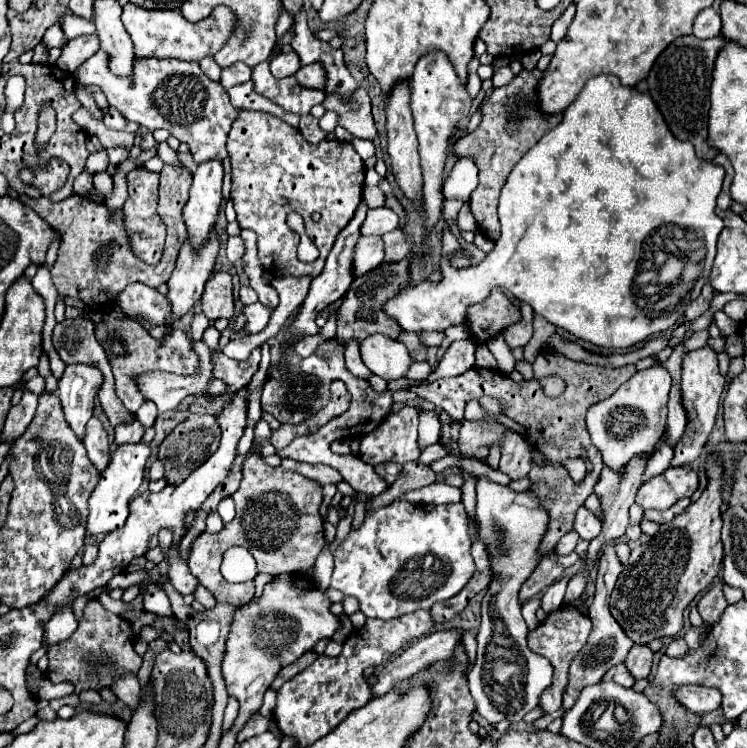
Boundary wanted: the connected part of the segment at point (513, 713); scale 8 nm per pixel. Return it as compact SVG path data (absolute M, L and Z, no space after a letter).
M479 478L475 520L479 526L479 540L485 544L485 550L489 554L493 578L481 604L477 658L467 676L469 690L477 704L477 712L489 724L497 724L501 720L517 724L529 710L539 704L539 696L543 688L551 684L553 676L549 660L533 654L527 648L529 630L521 616L521 606L517 600L519 588L539 564L537 548L547 532L549 514L539 504L539 498L533 492L519 494L509 486Z

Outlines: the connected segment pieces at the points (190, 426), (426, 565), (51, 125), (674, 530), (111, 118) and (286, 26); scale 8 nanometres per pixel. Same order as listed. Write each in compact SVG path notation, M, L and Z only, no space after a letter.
M191 414L187 420L183 420L181 424L175 426L173 432L169 432L169 436L159 444L159 460L165 464L165 480L169 484L179 484L183 482L195 468L199 468L207 456L211 456L211 452L215 452L217 444L219 444L219 424L215 420L215 416L211 414Z
M393 502L385 508L365 514L363 524L351 530L347 538L337 546L333 558L335 568L331 576L331 588L341 590L345 596L359 600L359 610L367 618L391 620L403 614L411 614L419 608L429 610L435 602L455 596L473 576L475 564L471 556L471 542L467 534L467 514L461 502L457 504L409 504Z
M43 108L39 116L39 130L37 130L37 146L43 146L55 132L55 112L51 108Z
M717 454L707 460L709 486L697 502L671 522L661 524L659 532L645 544L631 550L623 572L611 594L609 610L623 632L635 644L649 644L655 638L675 636L683 628L683 612L689 602L705 590L717 576L723 560L721 544L721 484L723 472Z
M109 108L107 114L103 116L103 122L105 122L107 128L113 128L113 130L129 130L129 132L139 130L139 124L129 122L127 118L123 118L123 114L117 108Z
M284 9L278 18L275 26L277 40L284 36L284 34L291 28L293 24L293 19L291 15Z

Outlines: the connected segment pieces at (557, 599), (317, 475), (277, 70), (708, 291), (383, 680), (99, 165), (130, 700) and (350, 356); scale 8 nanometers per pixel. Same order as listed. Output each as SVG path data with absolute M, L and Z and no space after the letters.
M563 576L563 578L559 578L555 584L551 584L551 586L543 592L543 596L541 596L541 608L543 608L547 614L553 612L555 608L559 608L559 606L563 604L565 586L567 586L569 580L571 580L571 576Z
M281 460L281 466L287 470L295 470L299 474L303 474L305 478L311 478L319 484L339 484L343 480L343 476L325 464L303 464L303 462L293 462L293 460Z
M289 52L289 54L279 54L271 60L271 74L275 78L287 78L287 76L293 76L299 68L301 68L301 62L299 58L295 56L295 52Z
M705 284L701 296L699 296L695 302L691 302L691 306L687 308L687 312L685 312L685 320L687 320L687 322L693 322L695 318L699 318L699 316L709 308L711 298L713 298L713 288L711 288L709 284Z
M439 630L413 642L377 672L377 682L371 686L371 698L387 694L395 682L409 678L435 660L447 660L457 644L461 644L461 630Z
M101 150L101 152L95 152L87 158L87 164L85 164L85 170L91 172L91 174L97 174L97 172L103 172L103 168L107 166L107 152Z
M127 674L127 676L119 678L119 680L115 680L115 684L113 684L115 696L123 704L127 704L127 708L131 712L135 712L137 706L139 706L139 690L141 688L139 688L139 682L137 682L137 676L135 674Z
M349 340L345 344L345 364L351 370L351 374L359 374L361 378L371 376L371 372L367 372L367 366L363 364L363 360L359 360L359 342L357 340Z

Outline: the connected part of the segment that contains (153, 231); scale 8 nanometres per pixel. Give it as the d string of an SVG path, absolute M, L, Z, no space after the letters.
M143 166L127 174L129 196L127 196L127 202L123 204L123 224L125 224L133 254L147 264L157 264L161 260L161 252L165 244L165 224L157 214L157 188L159 188L159 174L149 172Z

